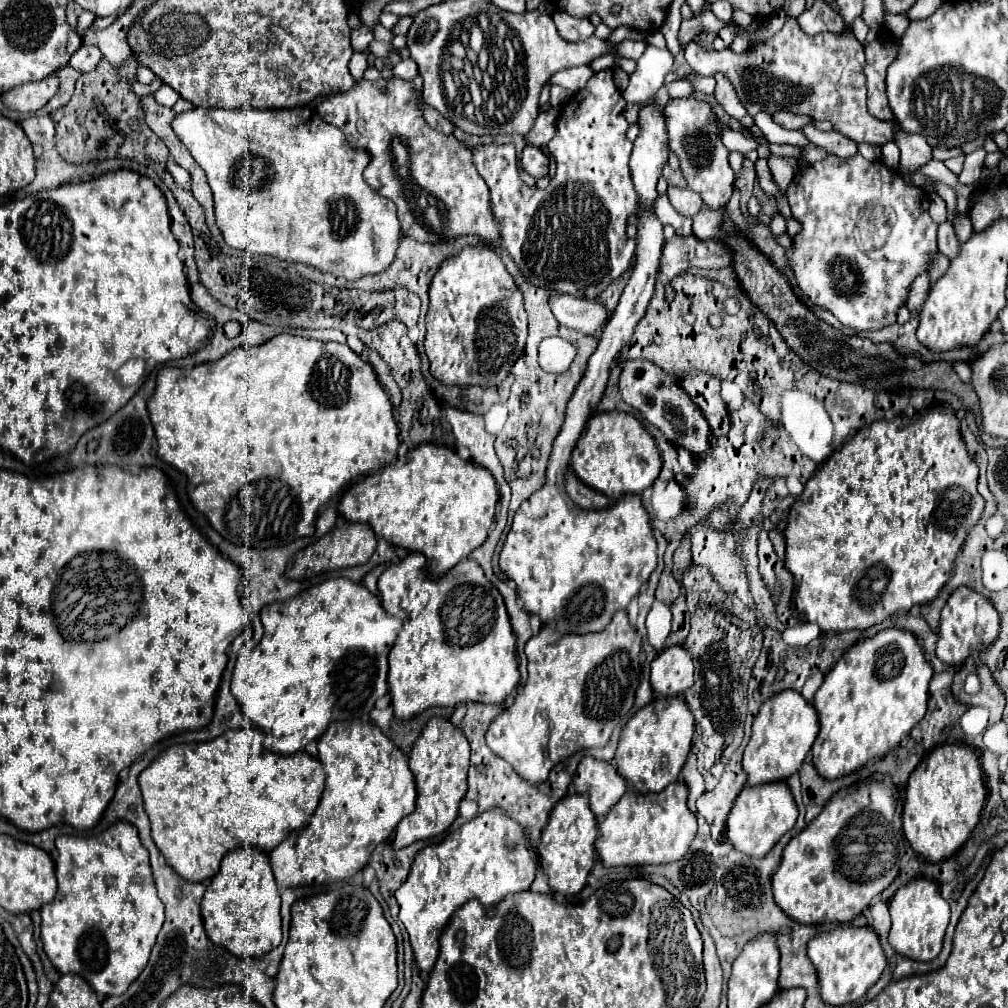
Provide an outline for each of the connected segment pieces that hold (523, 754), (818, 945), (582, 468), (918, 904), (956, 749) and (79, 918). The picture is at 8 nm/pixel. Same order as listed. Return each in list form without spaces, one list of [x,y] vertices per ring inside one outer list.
[[[626,610],[614,614],[612,622],[596,634],[560,634],[542,624],[540,632],[526,644],[528,682],[524,692],[496,720],[492,720],[486,742],[494,754],[504,758],[528,782],[540,784],[550,770],[578,750],[602,748],[610,740],[616,724],[628,714],[634,692],[640,684],[640,634],[630,624]]]
[[[850,926],[836,928],[832,932],[822,932],[808,942],[808,958],[818,974],[822,1000],[832,1006],[842,1006],[862,998],[866,990],[876,984],[882,970],[886,968],[886,956],[880,946],[878,934],[872,926],[864,928]]]
[[[606,410],[586,422],[572,452],[570,468],[586,486],[616,502],[622,494],[642,494],[650,488],[660,474],[662,458],[654,438],[634,416],[618,410]]]
[[[914,878],[906,886],[902,886],[890,900],[890,916],[892,916],[890,946],[898,954],[920,962],[928,962],[938,956],[942,948],[944,932],[948,928],[950,908],[948,908],[948,902],[940,896],[938,884],[934,880]]]
[[[942,744],[934,748],[908,778],[902,812],[904,836],[912,848],[930,862],[952,856],[978,824],[986,792],[980,758],[972,746]]]
[[[118,820],[108,830],[92,838],[58,836],[56,848],[58,892],[52,902],[40,908],[44,952],[58,972],[80,974],[98,994],[124,994],[124,990],[142,974],[144,966],[148,964],[152,946],[164,922],[164,904],[158,898],[152,878],[148,850],[140,844],[136,826],[124,820]]]

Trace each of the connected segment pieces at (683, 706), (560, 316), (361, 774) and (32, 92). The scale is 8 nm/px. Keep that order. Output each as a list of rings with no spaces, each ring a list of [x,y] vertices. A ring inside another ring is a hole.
[[[656,696],[648,706],[640,708],[620,732],[620,742],[616,750],[616,766],[620,776],[632,786],[632,790],[660,792],[670,782],[674,782],[686,762],[692,746],[694,718],[688,704],[682,698]]]
[[[550,292],[550,308],[562,326],[578,330],[588,336],[598,334],[598,330],[602,330],[610,318],[602,302],[588,302],[582,298],[572,298],[568,294]]]
[[[332,722],[318,740],[318,758],[324,764],[326,788],[320,806],[312,812],[306,826],[288,836],[276,850],[270,852],[270,866],[280,888],[304,884],[330,884],[352,878],[360,872],[370,858],[374,844],[388,840],[396,824],[416,808],[416,784],[402,750],[396,750],[384,732],[374,722]]]
[[[52,74],[44,80],[12,88],[10,92],[2,94],[2,98],[8,108],[32,114],[32,112],[40,110],[44,104],[48,104],[48,100],[58,94],[58,88],[60,88],[60,80],[58,80],[58,76]]]

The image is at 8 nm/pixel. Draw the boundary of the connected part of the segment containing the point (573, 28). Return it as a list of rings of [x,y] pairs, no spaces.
[[[560,10],[554,12],[552,18],[558,28],[558,34],[568,42],[584,42],[584,40],[588,40],[588,36],[594,34],[594,26],[590,24],[588,18],[574,18]]]

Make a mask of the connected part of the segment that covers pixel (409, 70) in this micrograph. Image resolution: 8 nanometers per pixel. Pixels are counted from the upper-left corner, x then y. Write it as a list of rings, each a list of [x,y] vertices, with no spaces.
[[[406,58],[406,60],[402,60],[400,64],[396,64],[396,66],[392,68],[392,72],[394,72],[394,78],[400,78],[400,80],[414,80],[414,78],[418,76],[418,66],[416,66],[414,60]]]

